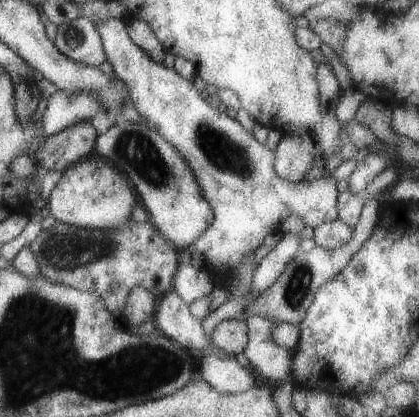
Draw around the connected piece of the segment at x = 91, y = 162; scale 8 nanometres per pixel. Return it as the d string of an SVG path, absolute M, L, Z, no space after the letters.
M92 152L61 172L62 176L48 196L48 213L56 222L84 229L120 228L132 214L137 198L124 176L98 160Z

